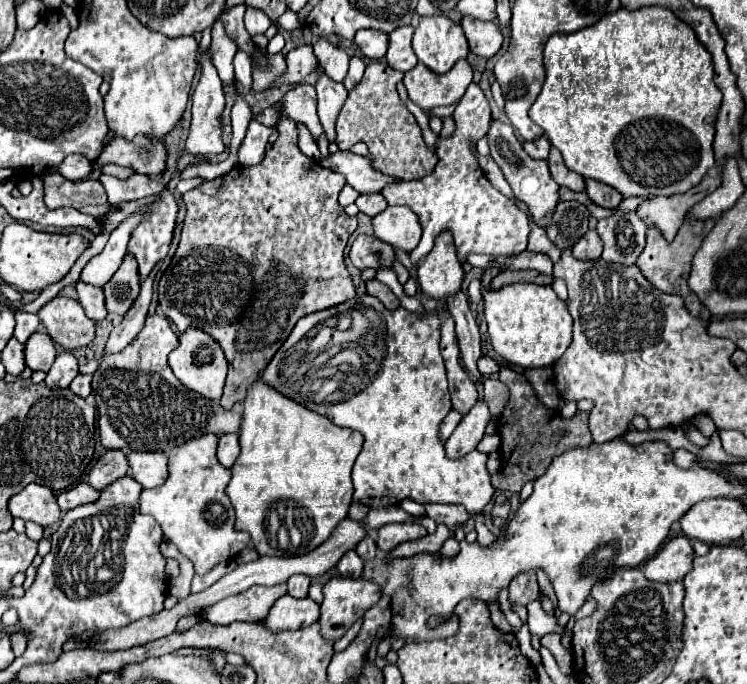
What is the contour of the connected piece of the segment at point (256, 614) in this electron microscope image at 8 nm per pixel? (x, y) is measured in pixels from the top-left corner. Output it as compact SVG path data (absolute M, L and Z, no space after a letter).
M253 585L243 593L229 595L209 607L203 607L205 617L213 625L229 625L235 621L261 621L273 607L273 603L287 593L287 585L261 587Z

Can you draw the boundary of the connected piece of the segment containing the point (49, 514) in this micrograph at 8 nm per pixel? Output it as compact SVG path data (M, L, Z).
M35 483L11 497L9 511L13 517L21 517L23 521L33 521L41 527L51 527L61 521L61 509L57 505L55 493Z

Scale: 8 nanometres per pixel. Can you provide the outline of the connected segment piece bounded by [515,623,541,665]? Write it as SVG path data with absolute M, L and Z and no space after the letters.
M527 623L521 625L521 629L515 633L515 637L517 637L519 645L521 645L521 651L531 659L531 663L533 663L533 665L541 665L541 655L539 655L539 651L535 651L535 649L531 647L531 633L529 633Z

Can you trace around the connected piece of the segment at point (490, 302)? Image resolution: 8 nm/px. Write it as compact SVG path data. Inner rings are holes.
M511 283L497 291L487 291L485 319L489 325L489 339L495 353L523 369L551 367L571 343L571 315L565 301L561 301L551 287Z

